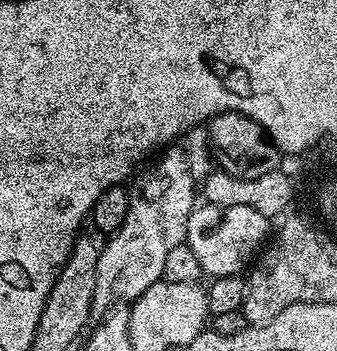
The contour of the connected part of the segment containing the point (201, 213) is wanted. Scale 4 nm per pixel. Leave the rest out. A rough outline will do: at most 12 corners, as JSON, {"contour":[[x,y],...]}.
{"contour":[[202,203],[187,222],[206,277],[236,276],[270,235],[251,206]]}

